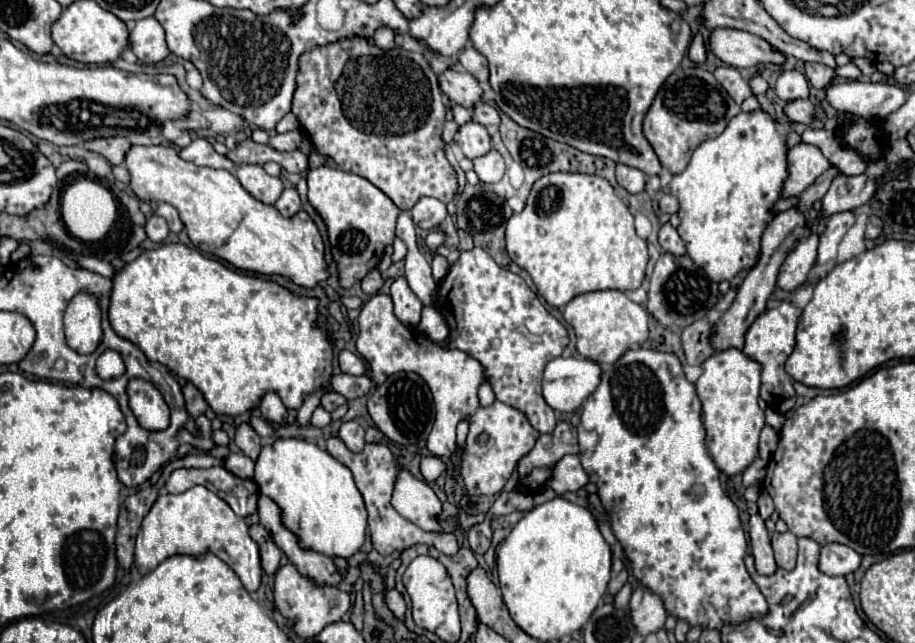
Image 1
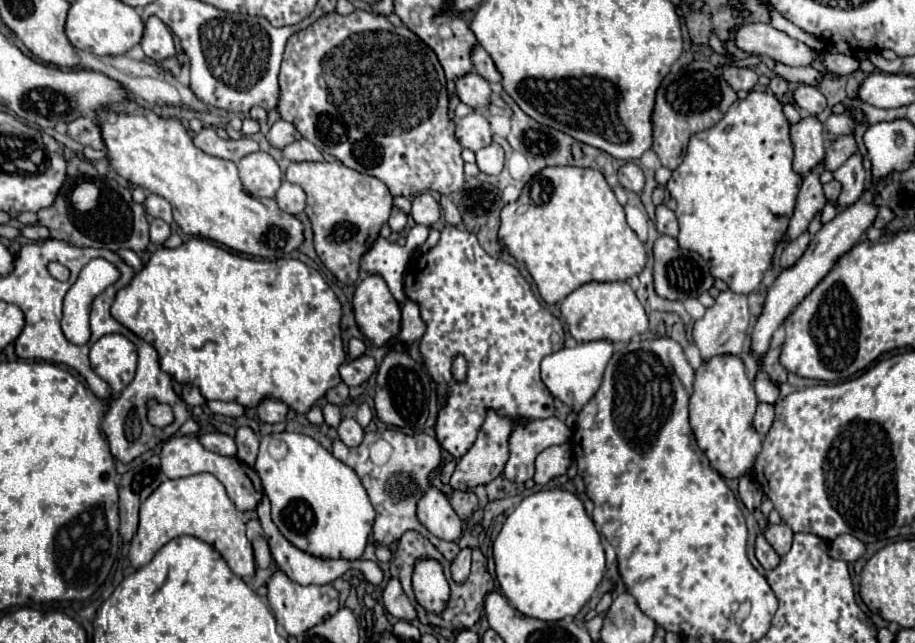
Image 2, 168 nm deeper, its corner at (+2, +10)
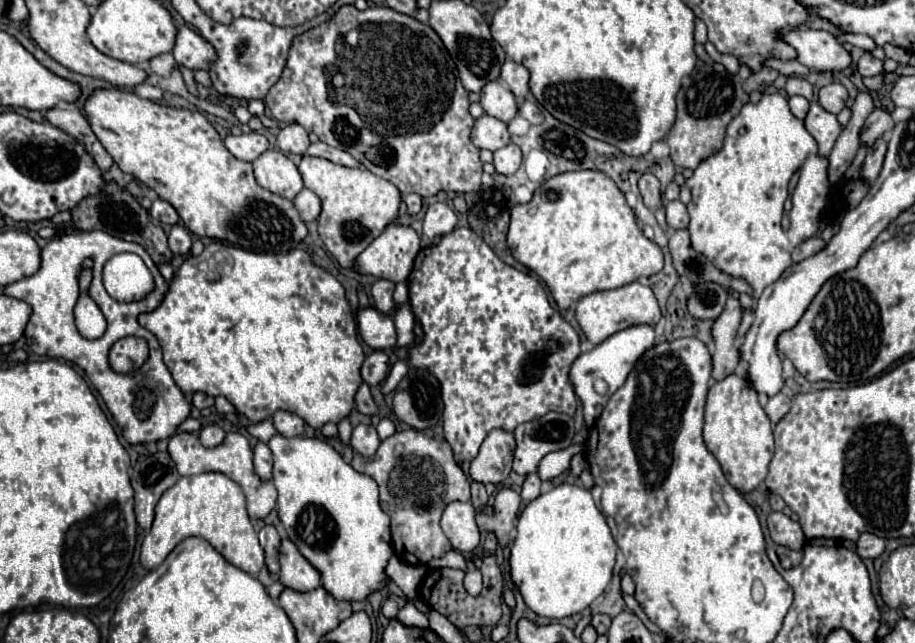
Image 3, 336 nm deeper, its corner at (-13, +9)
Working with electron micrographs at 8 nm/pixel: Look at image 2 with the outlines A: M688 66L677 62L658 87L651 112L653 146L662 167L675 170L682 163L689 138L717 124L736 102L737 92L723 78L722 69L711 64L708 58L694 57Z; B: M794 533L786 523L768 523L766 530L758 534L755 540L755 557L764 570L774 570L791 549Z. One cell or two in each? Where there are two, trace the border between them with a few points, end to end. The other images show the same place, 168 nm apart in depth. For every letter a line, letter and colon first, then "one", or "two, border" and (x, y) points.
A: one
B: two, border (763, 533), (762, 535), (769, 545), (781, 556)

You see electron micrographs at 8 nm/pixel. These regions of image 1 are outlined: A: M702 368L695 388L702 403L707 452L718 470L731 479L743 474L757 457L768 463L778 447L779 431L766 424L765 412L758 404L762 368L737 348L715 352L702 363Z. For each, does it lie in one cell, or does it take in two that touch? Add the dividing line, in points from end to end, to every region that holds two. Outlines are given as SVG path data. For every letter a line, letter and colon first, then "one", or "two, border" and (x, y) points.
A: two, border (766, 424), (759, 432), (759, 456)

